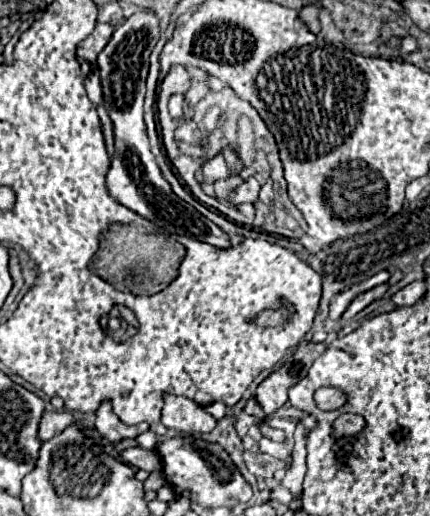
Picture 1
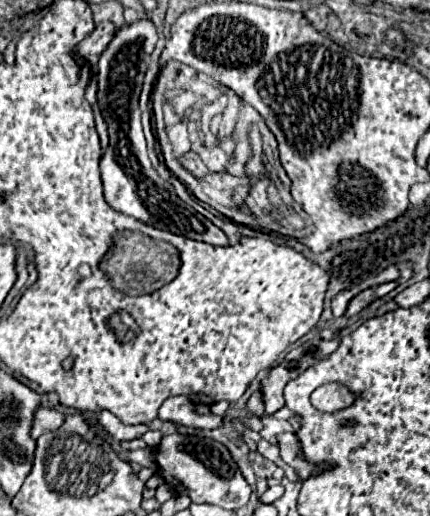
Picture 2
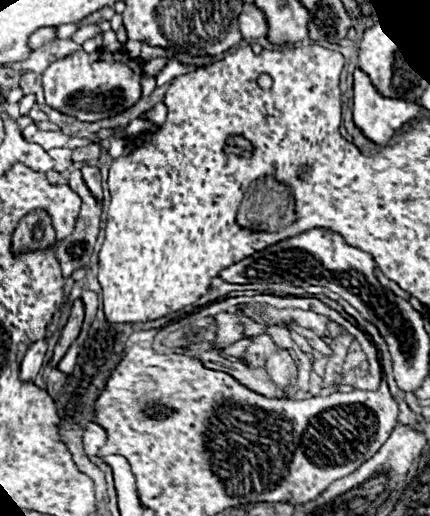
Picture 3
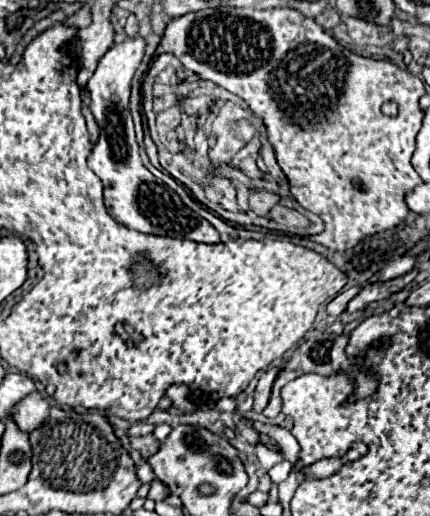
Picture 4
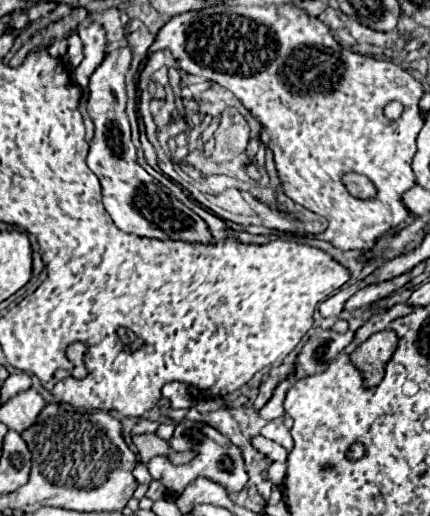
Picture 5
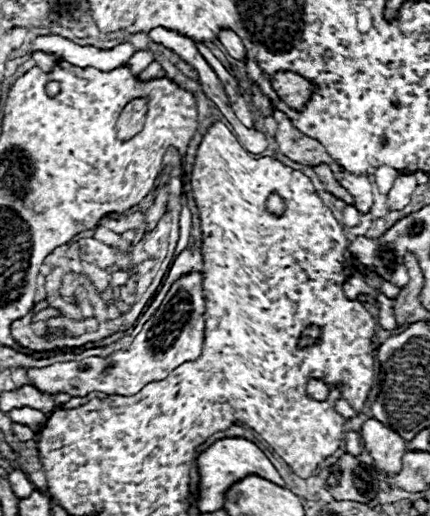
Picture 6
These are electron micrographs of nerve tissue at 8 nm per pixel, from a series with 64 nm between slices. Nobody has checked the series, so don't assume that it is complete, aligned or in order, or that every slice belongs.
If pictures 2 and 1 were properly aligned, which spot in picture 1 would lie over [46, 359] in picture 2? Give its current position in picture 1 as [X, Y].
[46, 359]

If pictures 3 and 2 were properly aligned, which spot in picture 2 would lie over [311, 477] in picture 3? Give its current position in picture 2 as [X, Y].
[279, 28]

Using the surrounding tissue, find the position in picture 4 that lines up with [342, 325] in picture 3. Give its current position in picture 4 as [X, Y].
[159, 126]

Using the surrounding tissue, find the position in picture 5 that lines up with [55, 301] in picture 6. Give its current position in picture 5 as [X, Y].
[186, 95]

